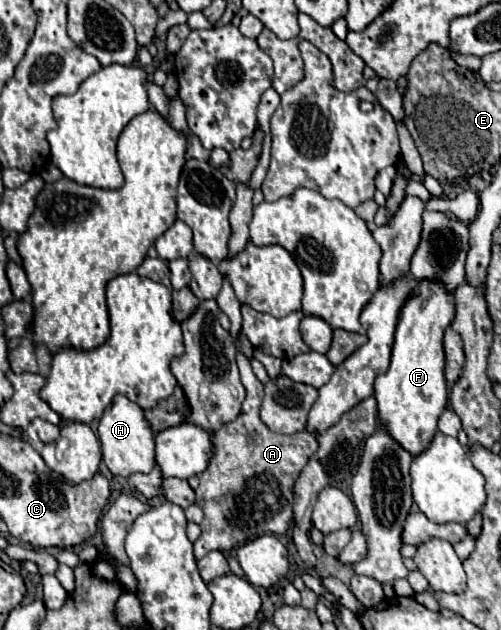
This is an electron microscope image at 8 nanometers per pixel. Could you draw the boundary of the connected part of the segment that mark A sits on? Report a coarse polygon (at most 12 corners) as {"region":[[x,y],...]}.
{"region":[[264,386],[246,388],[212,436],[196,504],[194,558],[292,524],[292,486],[318,450],[306,430],[260,420]]}

